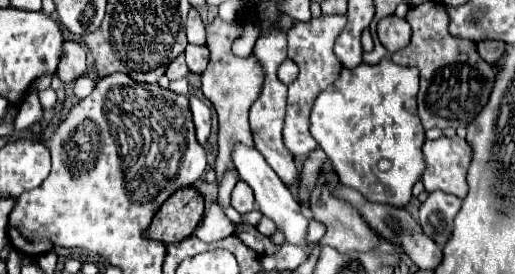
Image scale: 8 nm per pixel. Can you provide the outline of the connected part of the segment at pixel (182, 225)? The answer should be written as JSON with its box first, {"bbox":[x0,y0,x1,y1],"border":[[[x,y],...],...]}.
{"bbox":[147,187,205,243],"border":[[[195,187],[177,189],[155,213],[147,237],[173,243],[189,237],[205,211],[203,195]]]}

